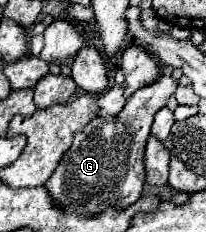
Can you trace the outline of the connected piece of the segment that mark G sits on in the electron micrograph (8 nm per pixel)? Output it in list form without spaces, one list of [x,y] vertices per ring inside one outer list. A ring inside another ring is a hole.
[[[161,75],[155,83],[133,93],[117,117],[97,117],[77,133],[73,145],[45,183],[55,203],[79,207],[81,213],[101,213],[109,205],[127,207],[135,203],[145,183],[143,153],[145,141],[151,135],[153,115],[167,105],[175,89],[177,81],[171,75]]]

